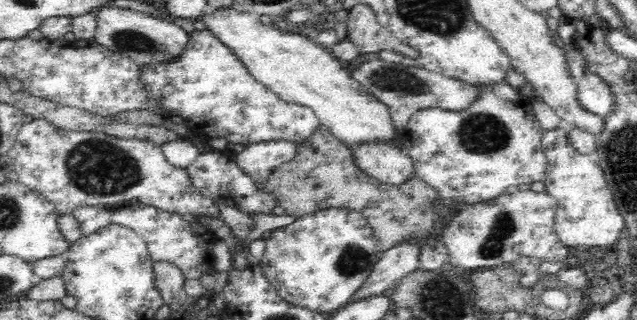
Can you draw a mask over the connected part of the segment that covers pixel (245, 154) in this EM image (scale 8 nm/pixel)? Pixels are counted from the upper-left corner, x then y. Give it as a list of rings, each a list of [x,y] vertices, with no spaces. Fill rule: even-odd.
[[[265,139],[246,145],[245,150],[235,154],[235,161],[249,173],[259,187],[264,187],[269,173],[284,162],[293,160],[298,153],[299,141],[295,139]]]

